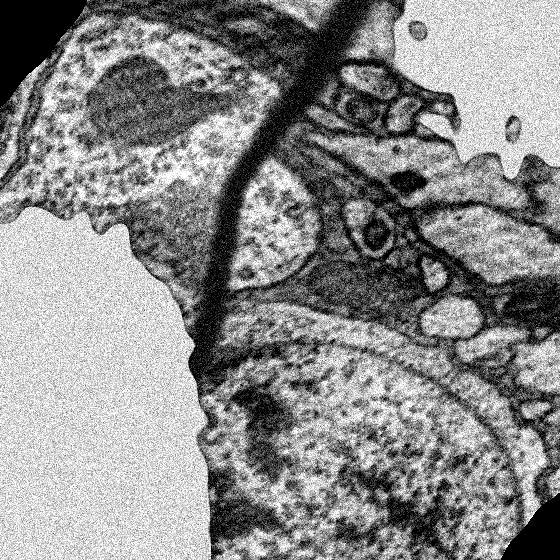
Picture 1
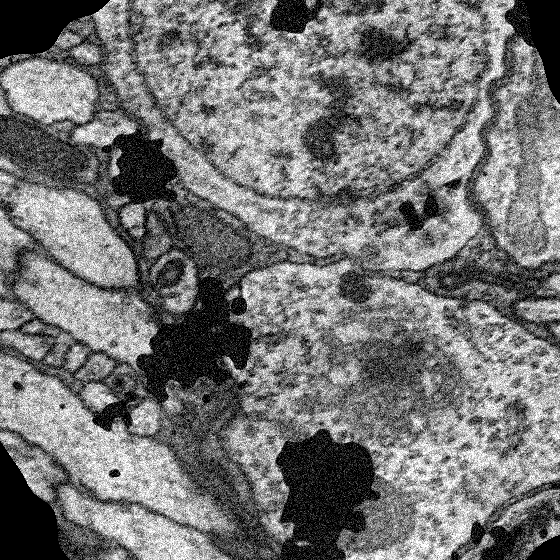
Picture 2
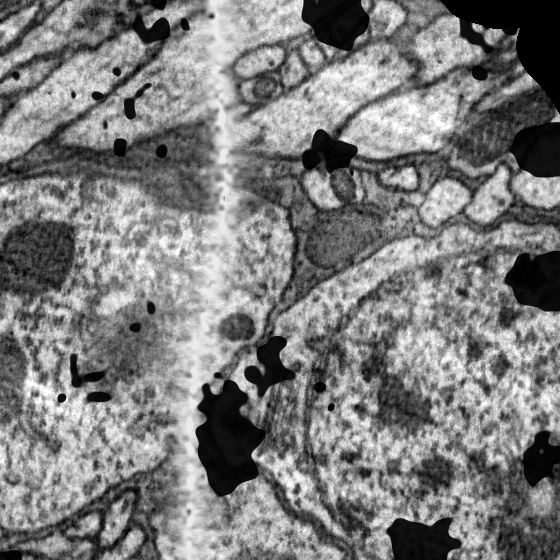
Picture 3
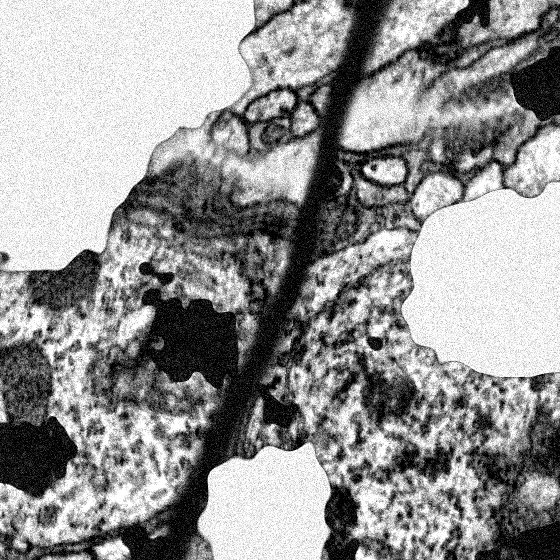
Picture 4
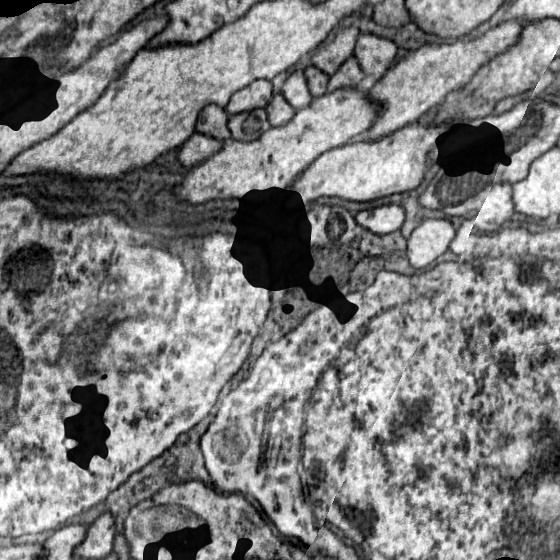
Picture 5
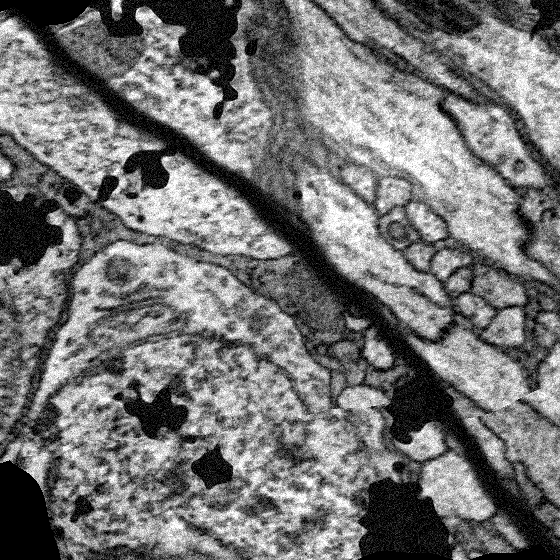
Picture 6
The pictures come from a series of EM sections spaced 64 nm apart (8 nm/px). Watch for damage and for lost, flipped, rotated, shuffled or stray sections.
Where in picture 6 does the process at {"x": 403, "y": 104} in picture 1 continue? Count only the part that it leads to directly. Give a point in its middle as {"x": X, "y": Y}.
{"x": 419, "y": 255}

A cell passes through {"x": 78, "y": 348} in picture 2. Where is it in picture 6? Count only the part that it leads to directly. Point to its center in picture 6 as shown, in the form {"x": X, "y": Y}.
{"x": 446, "y": 262}

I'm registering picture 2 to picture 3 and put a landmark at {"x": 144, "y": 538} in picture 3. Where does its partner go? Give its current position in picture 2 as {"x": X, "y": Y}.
{"x": 559, "y": 278}

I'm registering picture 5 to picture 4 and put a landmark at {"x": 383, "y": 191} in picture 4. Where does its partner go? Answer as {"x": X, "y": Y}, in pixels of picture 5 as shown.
{"x": 383, "y": 231}

